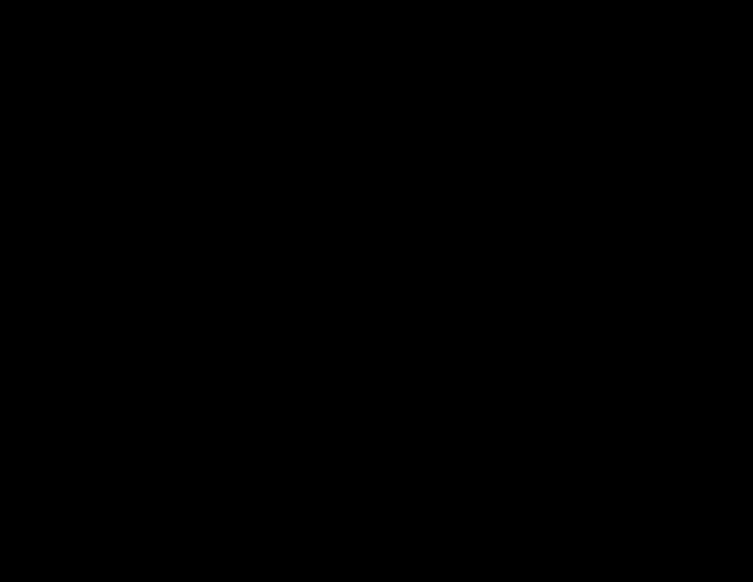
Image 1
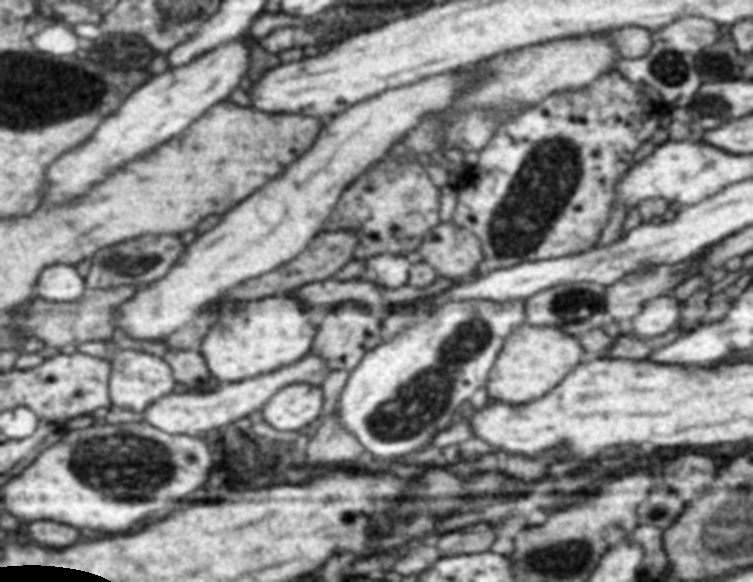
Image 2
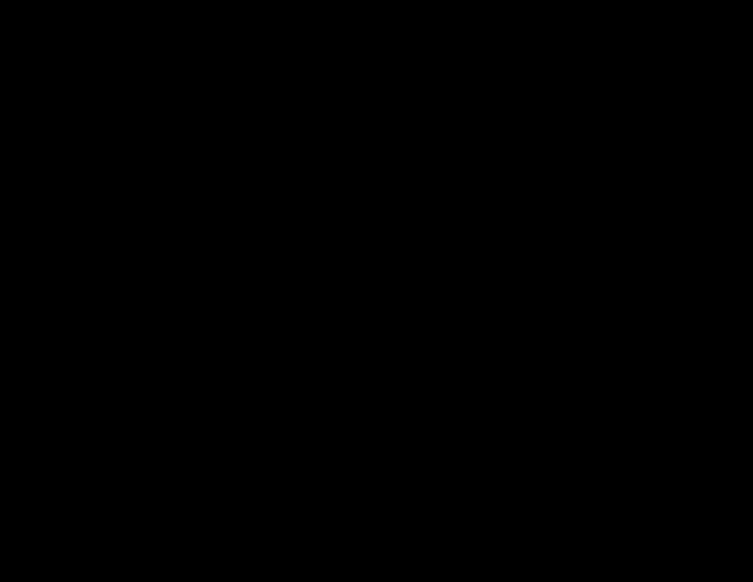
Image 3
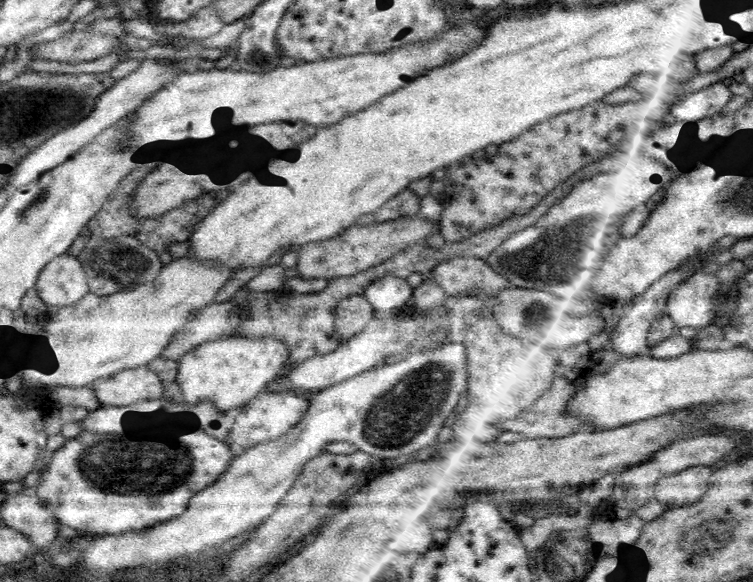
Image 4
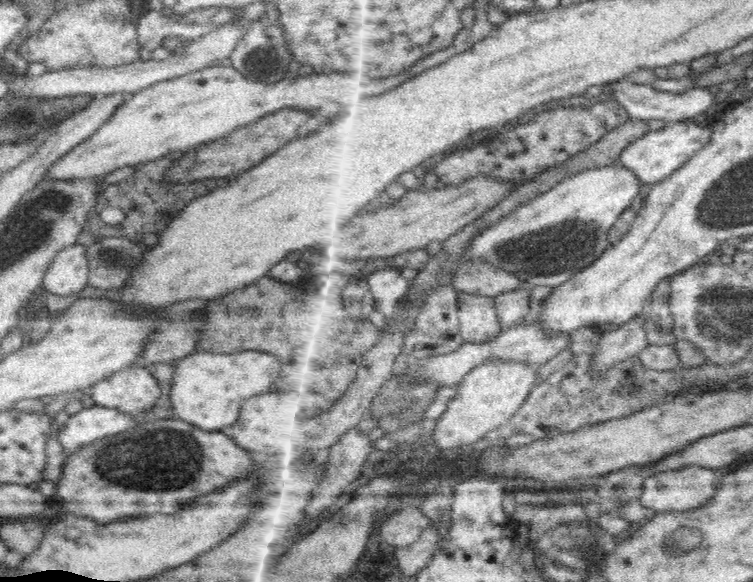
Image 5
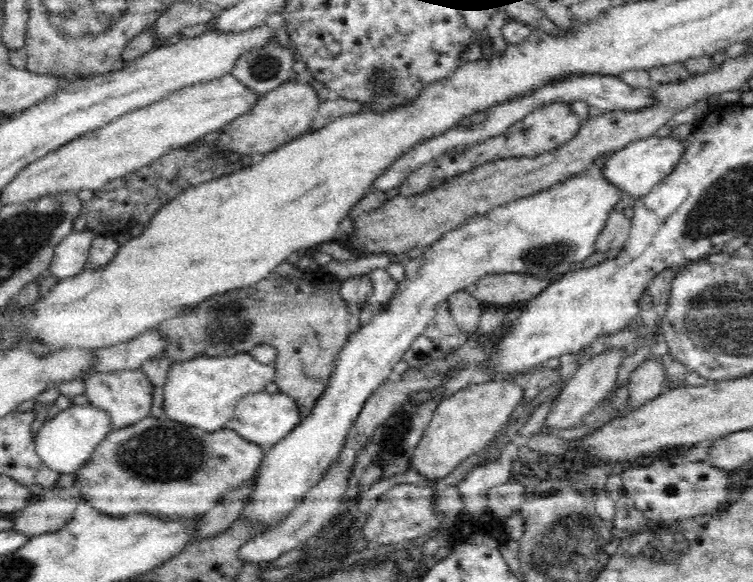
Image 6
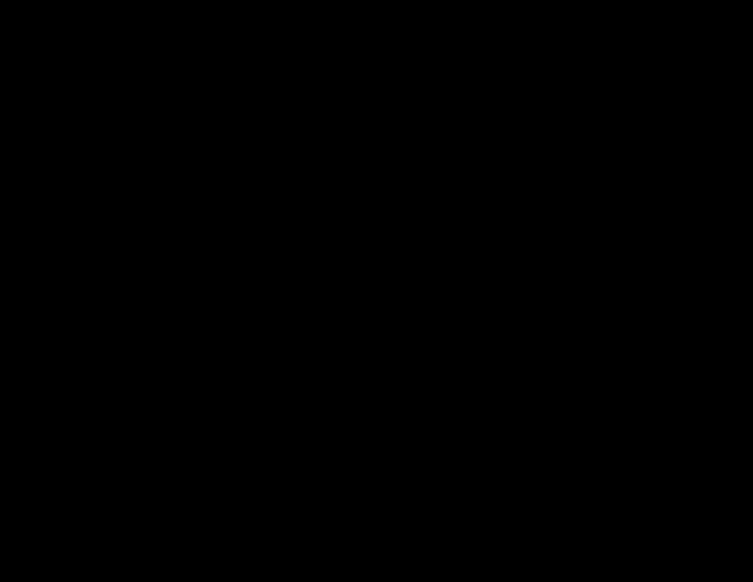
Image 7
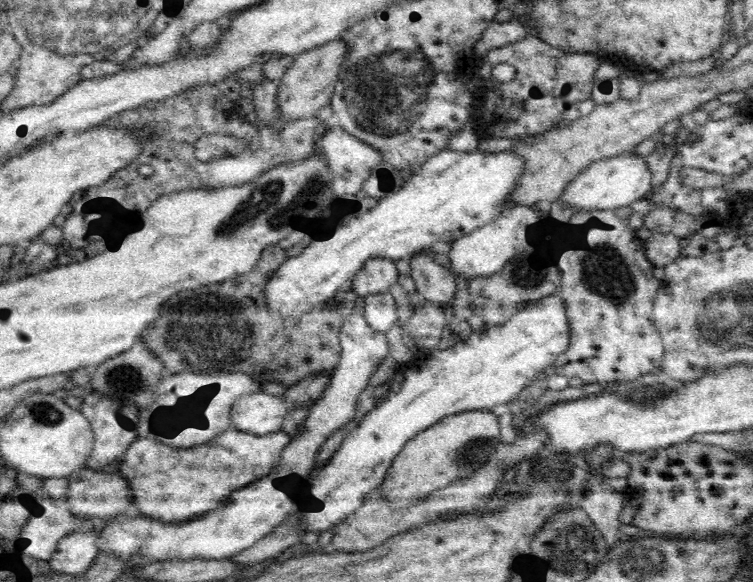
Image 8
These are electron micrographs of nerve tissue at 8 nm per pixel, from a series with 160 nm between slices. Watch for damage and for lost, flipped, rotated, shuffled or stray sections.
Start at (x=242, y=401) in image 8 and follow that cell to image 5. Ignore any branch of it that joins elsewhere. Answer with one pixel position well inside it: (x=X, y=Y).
(x=268, y=423)

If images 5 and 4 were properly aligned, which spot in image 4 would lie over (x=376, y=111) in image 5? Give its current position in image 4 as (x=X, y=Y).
(x=373, y=120)

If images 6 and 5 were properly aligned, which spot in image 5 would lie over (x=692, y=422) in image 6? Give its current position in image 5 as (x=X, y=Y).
(x=693, y=418)

